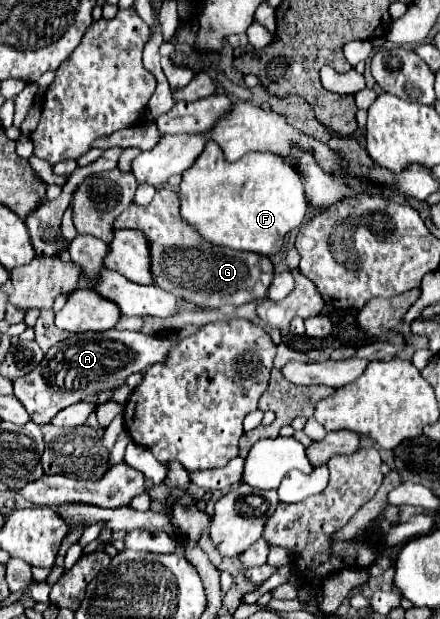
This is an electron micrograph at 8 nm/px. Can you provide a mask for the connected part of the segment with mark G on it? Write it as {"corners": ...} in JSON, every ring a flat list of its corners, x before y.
{"corners":[[171,188,157,190,155,198,147,206,139,206,135,202,129,204,119,220,113,222,113,228,141,230,149,242,151,274,155,284,179,300,195,302,199,308,213,310,223,306,243,306,263,298,273,280,273,264,267,256,247,252,245,260,245,252,201,240,197,232,181,220,179,198]]}

